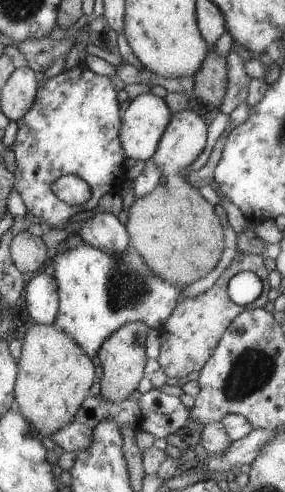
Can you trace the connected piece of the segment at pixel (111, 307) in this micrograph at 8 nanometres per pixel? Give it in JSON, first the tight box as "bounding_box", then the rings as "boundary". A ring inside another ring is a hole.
{"bounding_box":[49,244,184,358],"boundary":[[[62,244],[50,254],[49,262],[54,267],[52,278],[57,284],[59,298],[57,315],[51,324],[65,332],[90,358],[96,356],[106,337],[124,323],[142,321],[148,328],[159,329],[176,306],[178,293],[184,287],[158,278],[130,244],[124,252],[114,254],[108,254],[104,250],[86,244],[66,250]]]}

